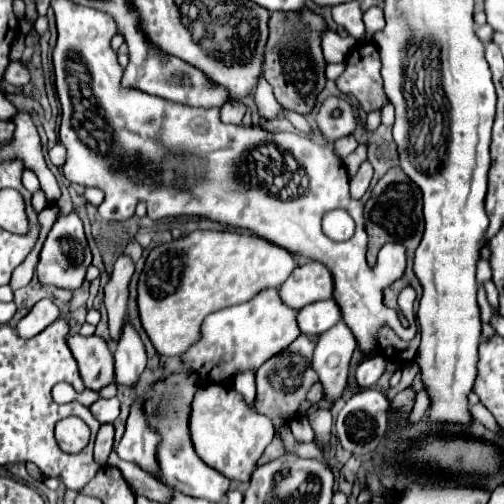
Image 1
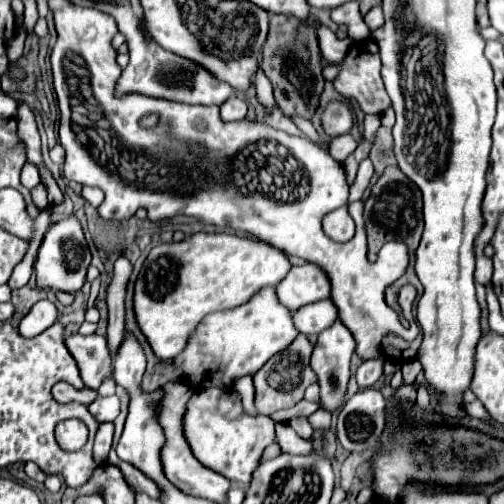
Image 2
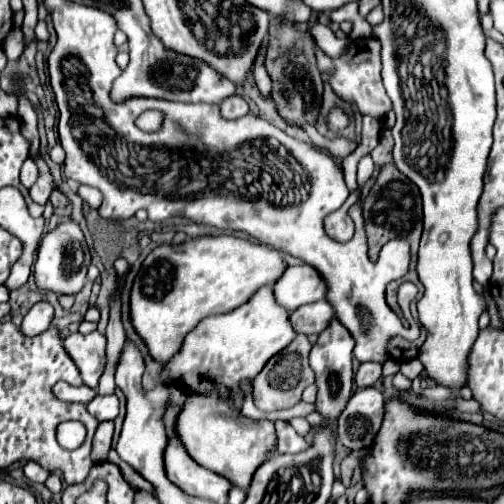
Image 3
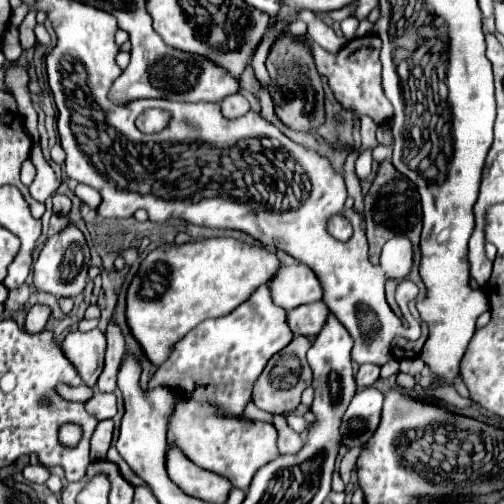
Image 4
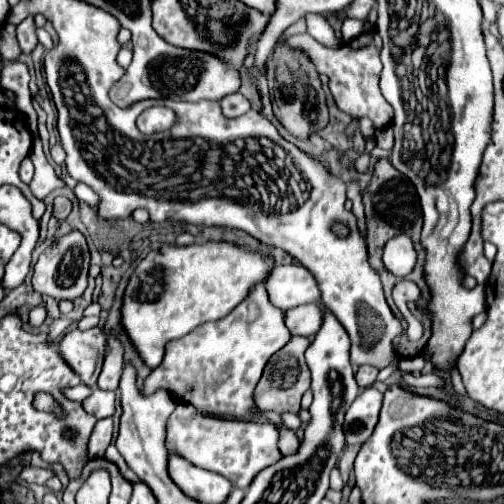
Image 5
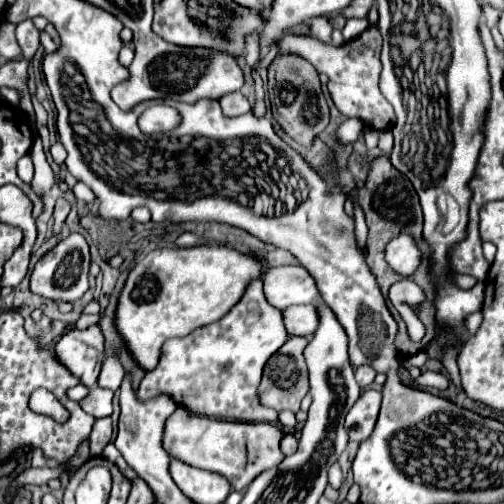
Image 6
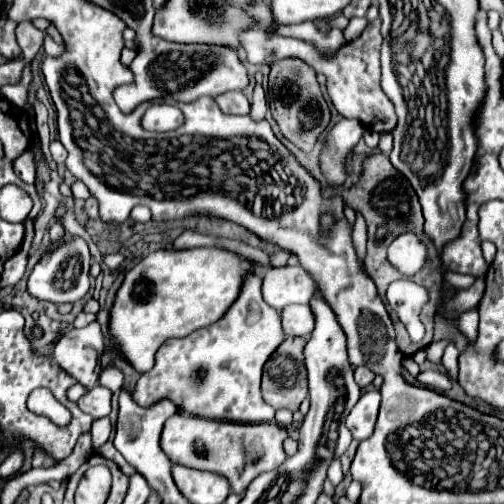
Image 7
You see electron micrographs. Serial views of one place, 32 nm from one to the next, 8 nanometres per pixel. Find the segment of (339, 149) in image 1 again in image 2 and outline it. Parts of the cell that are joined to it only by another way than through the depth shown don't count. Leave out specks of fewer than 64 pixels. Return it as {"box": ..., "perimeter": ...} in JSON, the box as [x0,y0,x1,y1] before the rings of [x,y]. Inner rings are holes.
{"box":[328,135,358,162],"perimeter":[[[342,135],[328,141],[330,154],[338,162],[343,162],[358,146],[356,140],[350,135]]]}

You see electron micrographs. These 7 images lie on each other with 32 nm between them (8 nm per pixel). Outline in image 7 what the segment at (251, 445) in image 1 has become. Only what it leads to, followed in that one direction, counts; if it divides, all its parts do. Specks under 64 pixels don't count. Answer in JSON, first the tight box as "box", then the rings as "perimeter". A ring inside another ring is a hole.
{"box":[160,412,288,494],"perimeter":[[[176,412],[164,424],[160,446],[170,458],[170,462],[184,464],[196,470],[222,474],[230,482],[232,492],[244,494],[248,484],[256,476],[276,470],[286,460],[286,452],[282,448],[286,438],[288,438],[288,430],[276,422],[238,424],[238,422],[194,418],[194,416],[184,416]]]}

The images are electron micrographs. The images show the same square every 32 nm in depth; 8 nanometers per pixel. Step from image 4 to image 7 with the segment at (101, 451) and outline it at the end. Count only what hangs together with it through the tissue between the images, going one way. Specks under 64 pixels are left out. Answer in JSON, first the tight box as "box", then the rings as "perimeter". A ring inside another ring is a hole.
{"box":[90,418,112,448],"perimeter":[[[110,418],[94,420],[94,422],[92,422],[92,430],[90,430],[90,434],[92,434],[92,446],[94,446],[94,448],[96,448],[98,444],[102,446],[102,444],[110,438],[110,430],[112,430]]]}

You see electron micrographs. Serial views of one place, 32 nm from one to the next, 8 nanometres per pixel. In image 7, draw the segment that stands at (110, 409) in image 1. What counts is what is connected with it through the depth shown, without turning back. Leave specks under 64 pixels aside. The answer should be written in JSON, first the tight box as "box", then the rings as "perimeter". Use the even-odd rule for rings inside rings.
{"box":[76,384,112,418],"perimeter":[[[98,384],[96,388],[88,390],[76,404],[82,412],[90,414],[92,418],[104,418],[110,414],[110,398],[112,398],[112,392]]]}

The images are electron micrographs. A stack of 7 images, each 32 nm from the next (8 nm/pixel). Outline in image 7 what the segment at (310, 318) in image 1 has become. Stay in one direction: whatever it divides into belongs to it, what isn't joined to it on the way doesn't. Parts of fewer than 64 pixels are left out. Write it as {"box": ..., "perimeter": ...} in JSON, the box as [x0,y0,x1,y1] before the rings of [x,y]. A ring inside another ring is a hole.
{"box":[280,306,314,338],"perimeter":[[[288,306],[280,314],[284,336],[308,338],[314,328],[314,316],[310,306]]]}

